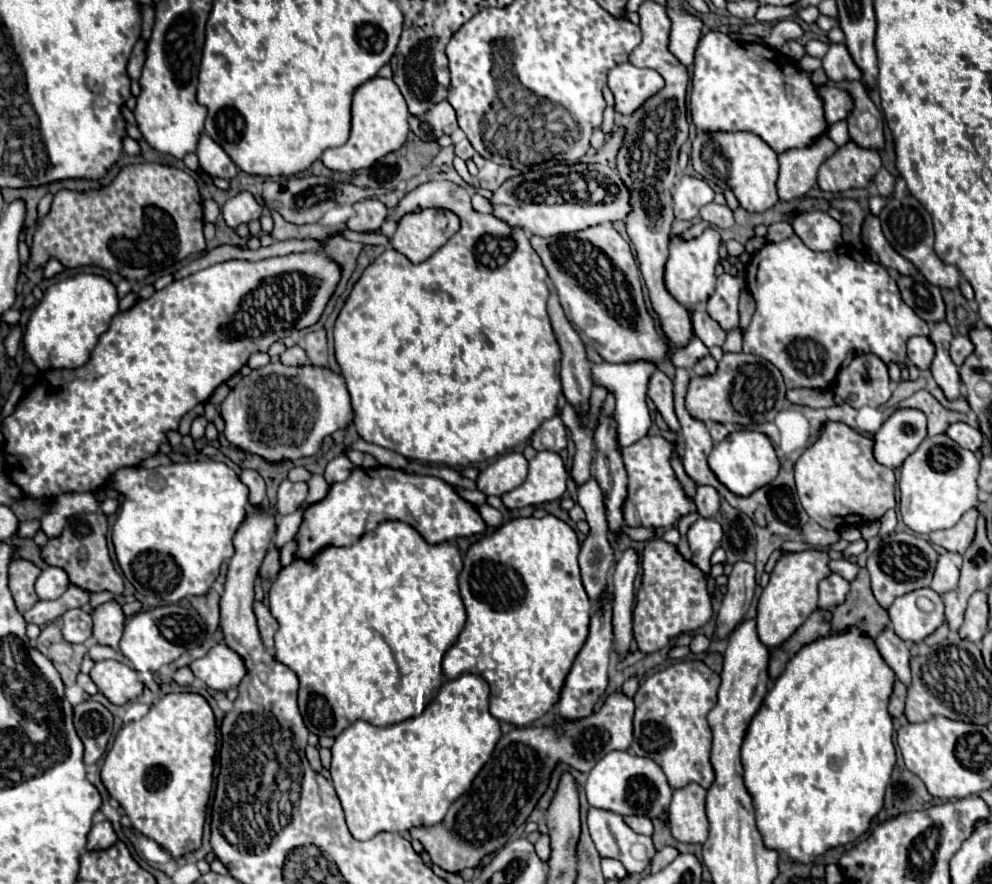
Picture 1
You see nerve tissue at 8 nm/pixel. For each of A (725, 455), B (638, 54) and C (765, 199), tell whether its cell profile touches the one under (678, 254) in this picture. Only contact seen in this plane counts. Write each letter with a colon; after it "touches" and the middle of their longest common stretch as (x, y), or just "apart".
A: apart
B: touches (662, 277)
C: apart

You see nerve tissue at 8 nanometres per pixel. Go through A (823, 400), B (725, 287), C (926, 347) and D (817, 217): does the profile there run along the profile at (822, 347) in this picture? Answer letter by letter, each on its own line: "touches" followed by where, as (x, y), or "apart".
A: touches (809, 388)
B: touches (744, 278)
C: touches (907, 341)
D: touches (815, 250)

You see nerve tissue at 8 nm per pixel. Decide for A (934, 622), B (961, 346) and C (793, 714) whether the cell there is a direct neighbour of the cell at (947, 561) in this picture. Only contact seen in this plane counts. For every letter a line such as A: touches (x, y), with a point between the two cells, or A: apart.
A: touches (935, 591)
B: apart
C: apart

